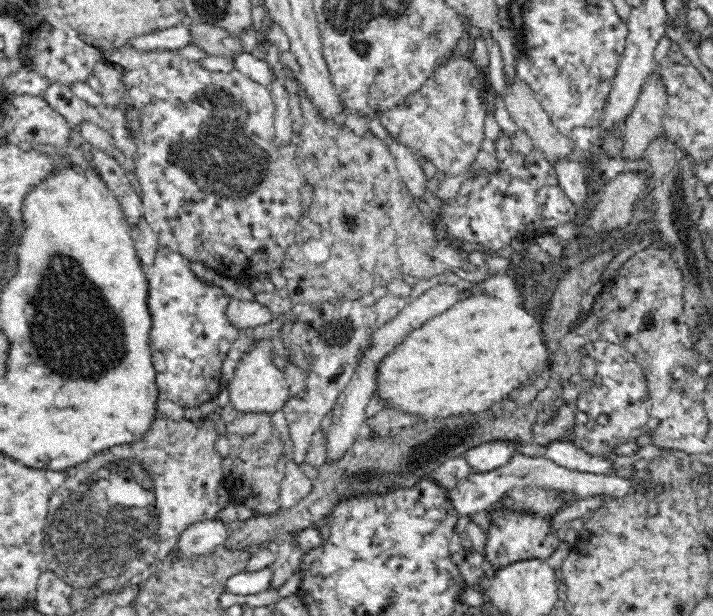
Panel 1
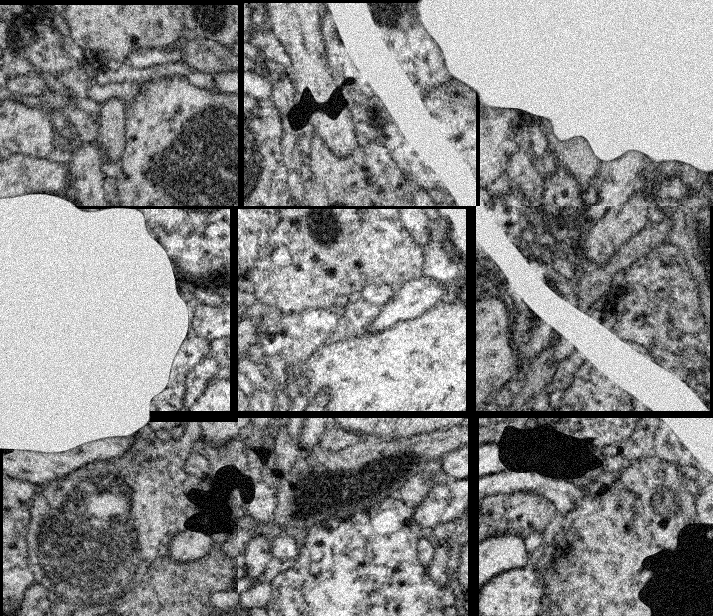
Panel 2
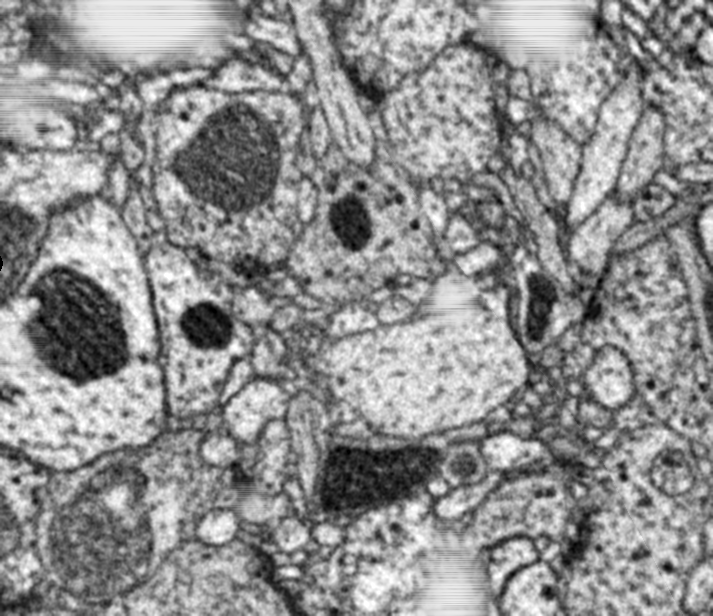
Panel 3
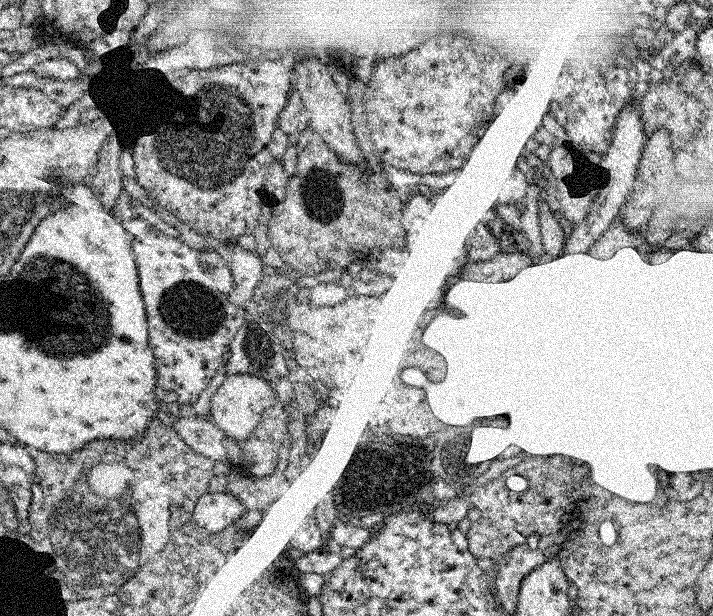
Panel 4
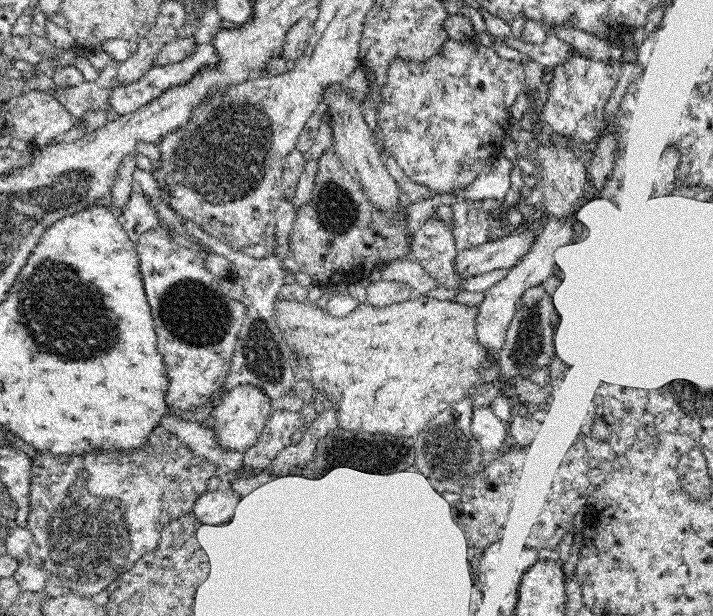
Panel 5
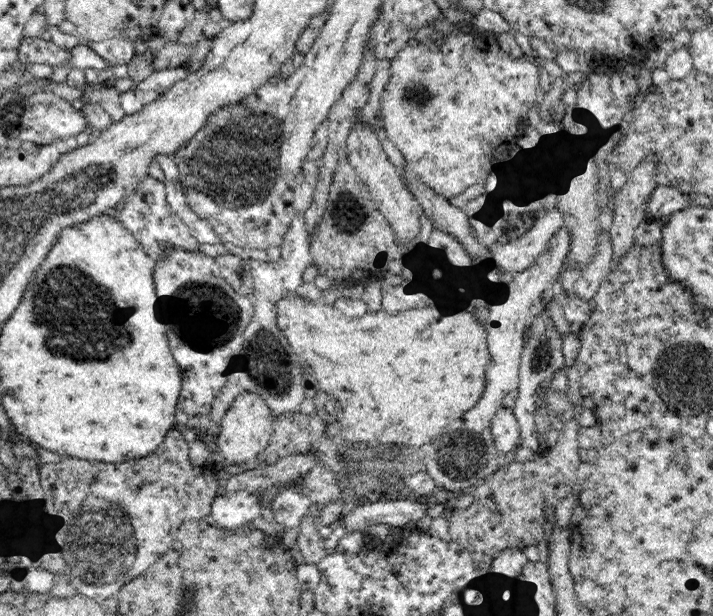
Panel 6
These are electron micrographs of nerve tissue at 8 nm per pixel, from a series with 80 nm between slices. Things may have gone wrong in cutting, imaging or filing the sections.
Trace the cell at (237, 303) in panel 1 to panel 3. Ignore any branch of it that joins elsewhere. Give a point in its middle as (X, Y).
(249, 305)

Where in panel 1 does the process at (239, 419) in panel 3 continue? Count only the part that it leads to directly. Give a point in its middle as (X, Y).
(259, 387)

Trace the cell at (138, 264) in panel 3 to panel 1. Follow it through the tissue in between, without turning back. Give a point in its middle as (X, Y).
(81, 378)

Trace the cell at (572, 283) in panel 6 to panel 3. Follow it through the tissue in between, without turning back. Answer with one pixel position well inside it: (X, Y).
(589, 248)

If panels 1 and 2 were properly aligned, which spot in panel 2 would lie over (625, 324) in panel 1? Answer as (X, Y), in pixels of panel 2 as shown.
(645, 322)

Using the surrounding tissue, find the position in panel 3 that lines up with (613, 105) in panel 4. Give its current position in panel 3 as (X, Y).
(606, 96)

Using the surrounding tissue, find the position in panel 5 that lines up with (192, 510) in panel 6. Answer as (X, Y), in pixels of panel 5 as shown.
(181, 506)

